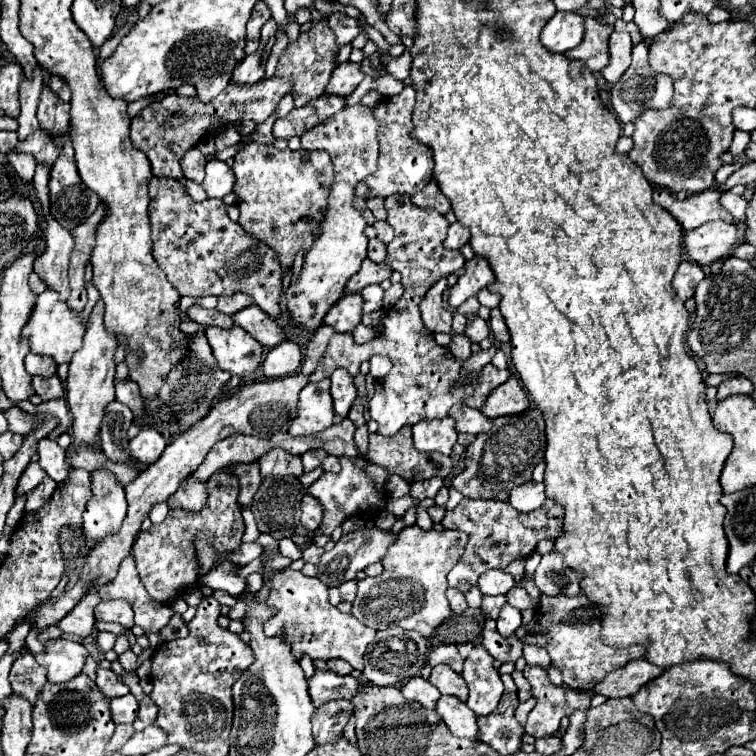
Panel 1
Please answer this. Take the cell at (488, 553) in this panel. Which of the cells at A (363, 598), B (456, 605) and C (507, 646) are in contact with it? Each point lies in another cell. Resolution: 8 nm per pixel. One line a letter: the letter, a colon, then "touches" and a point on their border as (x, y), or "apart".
A: touches (463, 552)
B: touches (456, 589)
C: apart

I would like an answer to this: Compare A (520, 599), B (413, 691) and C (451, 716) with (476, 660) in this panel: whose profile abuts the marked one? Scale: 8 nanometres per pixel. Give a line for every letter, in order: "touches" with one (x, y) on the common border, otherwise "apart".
A: apart
B: apart
C: touches (471, 709)

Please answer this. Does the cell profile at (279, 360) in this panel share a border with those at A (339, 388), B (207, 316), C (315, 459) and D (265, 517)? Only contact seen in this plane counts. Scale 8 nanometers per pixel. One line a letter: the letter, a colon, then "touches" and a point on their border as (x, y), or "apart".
A: apart
B: apart
C: apart
D: apart

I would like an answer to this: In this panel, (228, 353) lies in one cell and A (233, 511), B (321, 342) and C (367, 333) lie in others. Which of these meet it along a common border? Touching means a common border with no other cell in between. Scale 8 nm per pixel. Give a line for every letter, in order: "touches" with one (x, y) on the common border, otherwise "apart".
A: apart
B: apart
C: apart

